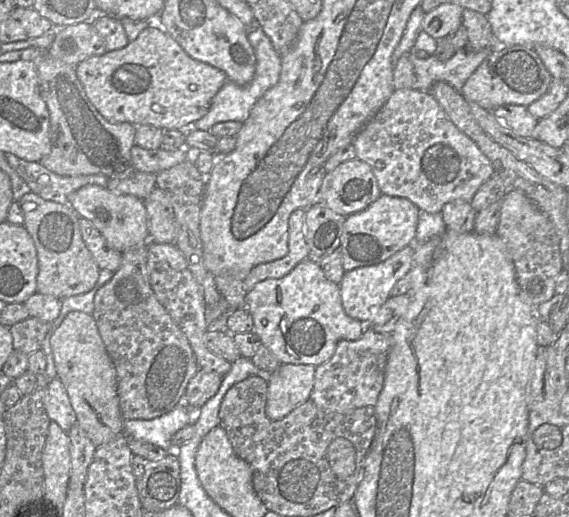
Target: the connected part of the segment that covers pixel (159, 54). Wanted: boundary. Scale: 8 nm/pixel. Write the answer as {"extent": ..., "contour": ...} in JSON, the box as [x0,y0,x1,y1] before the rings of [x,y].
{"extent":[76,21,228,130],"contour":[[[156,21],[126,47],[91,56],[76,66],[87,98],[111,123],[153,125],[162,130],[189,130],[209,110],[212,99],[228,81],[226,74],[190,57]]]}

